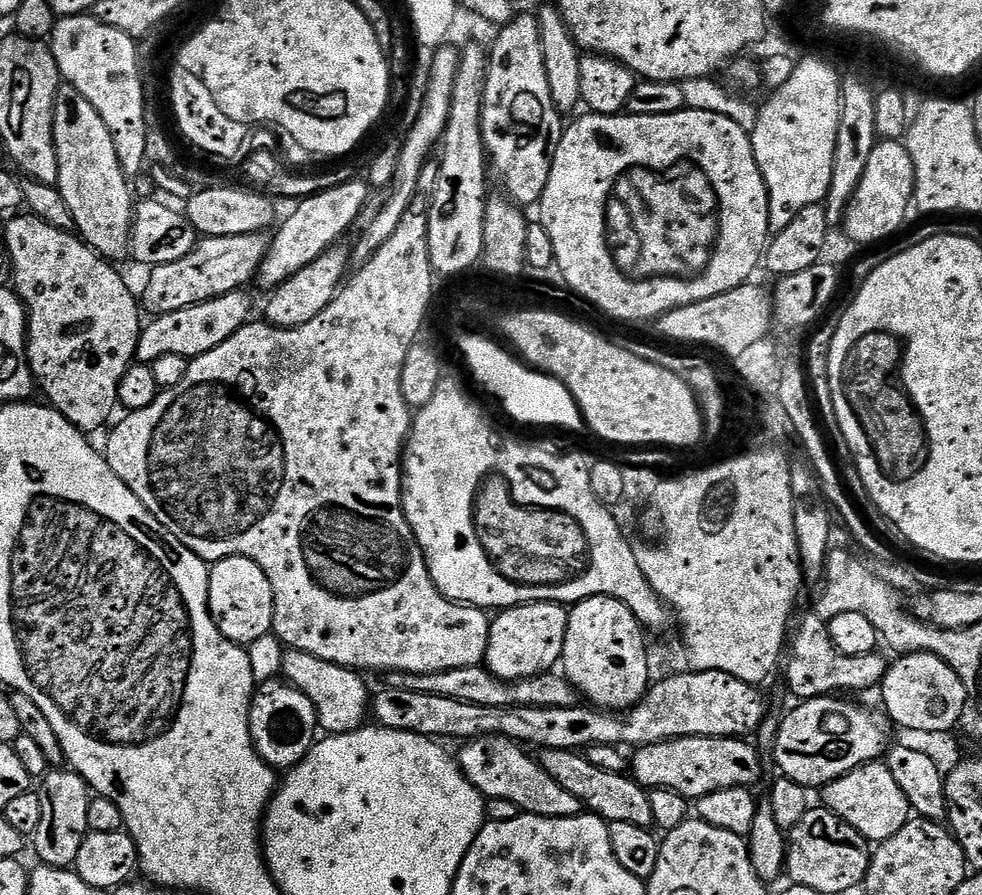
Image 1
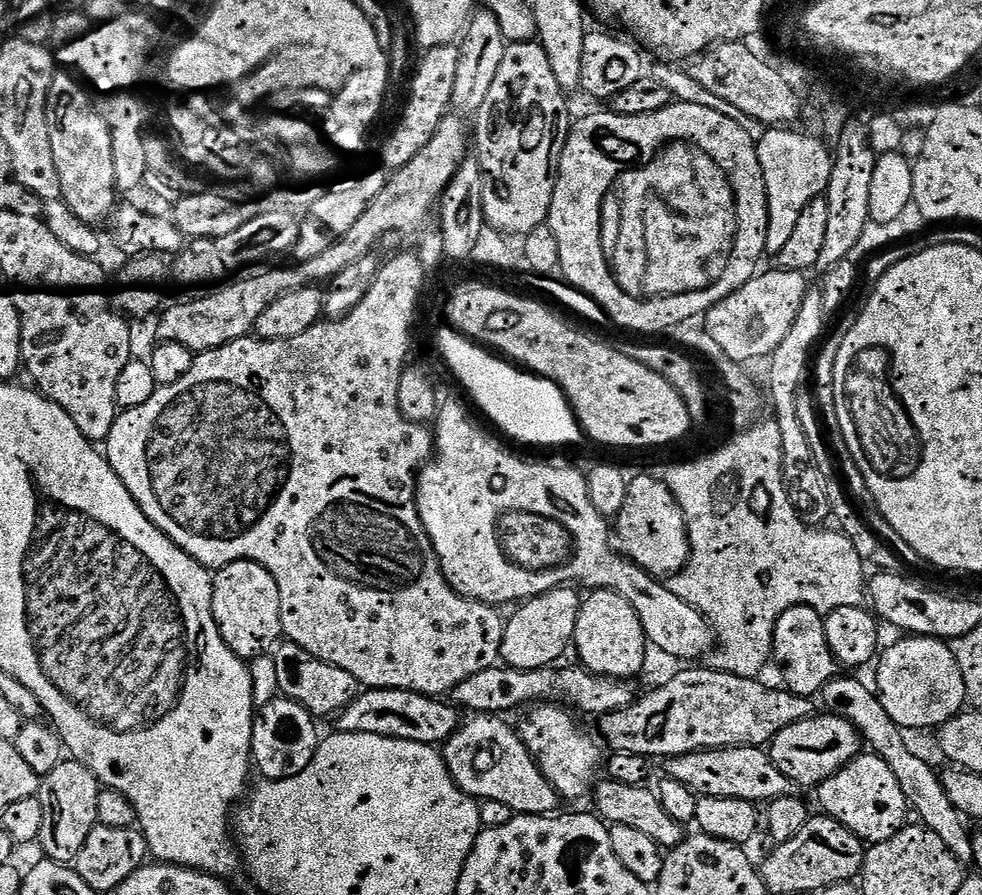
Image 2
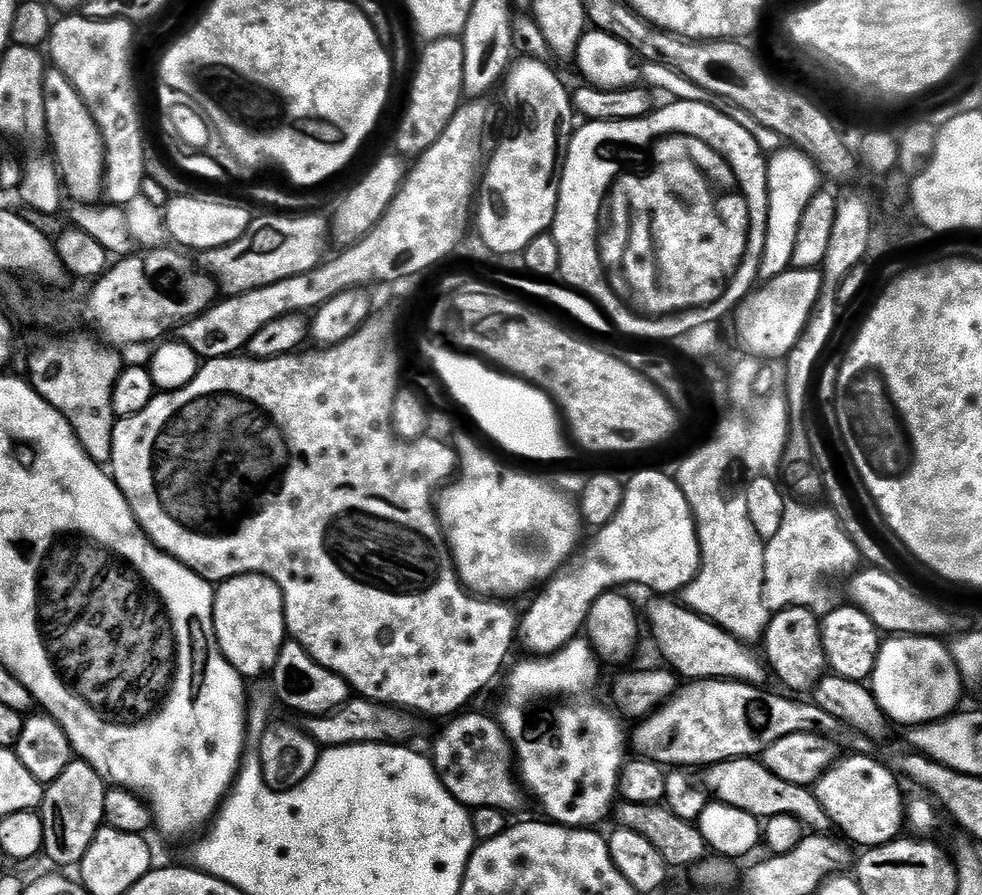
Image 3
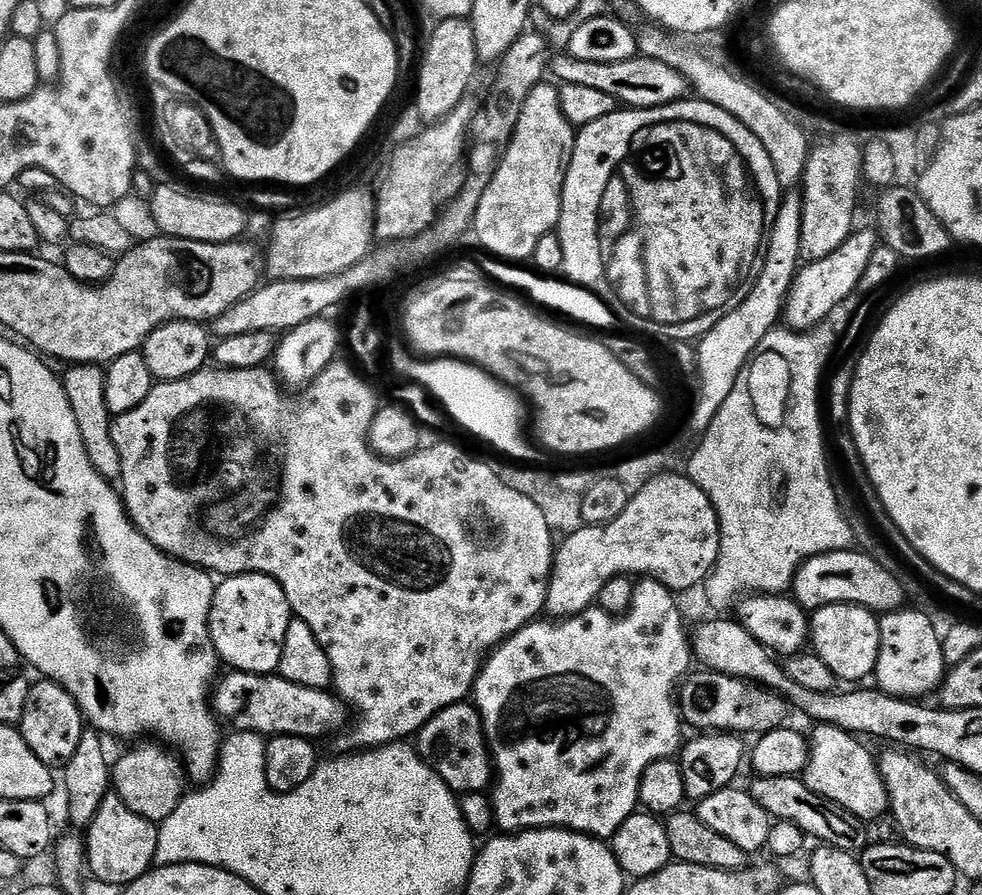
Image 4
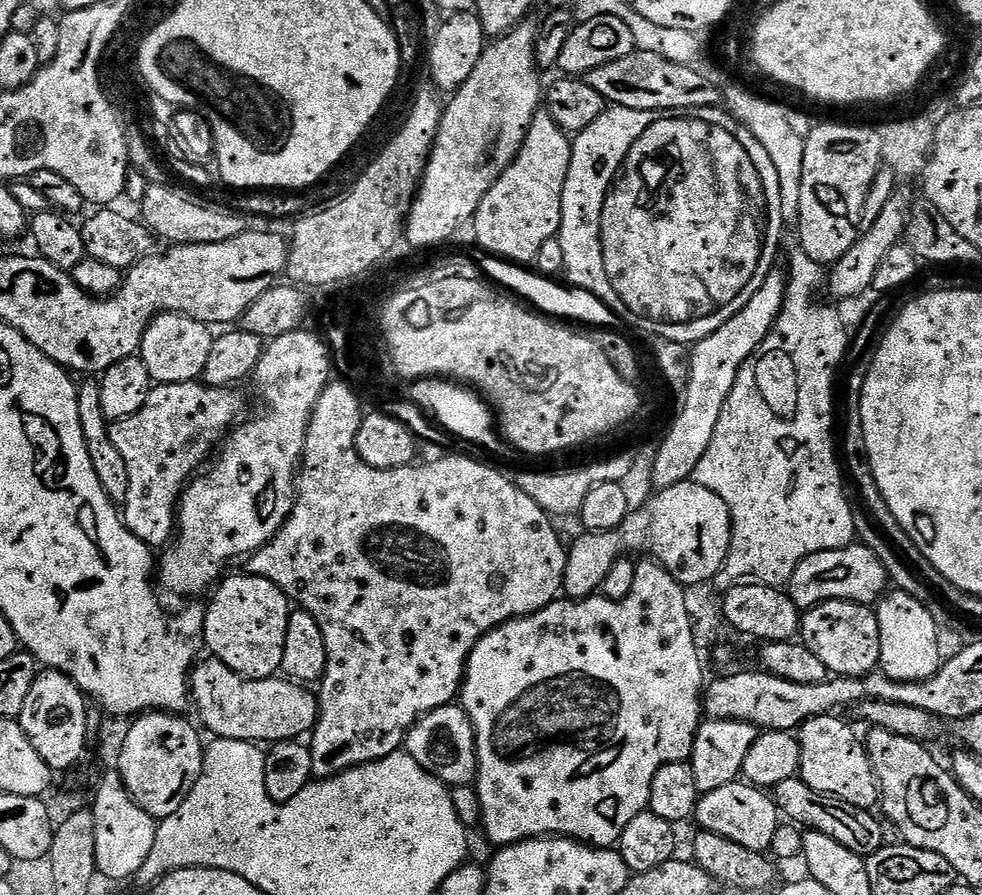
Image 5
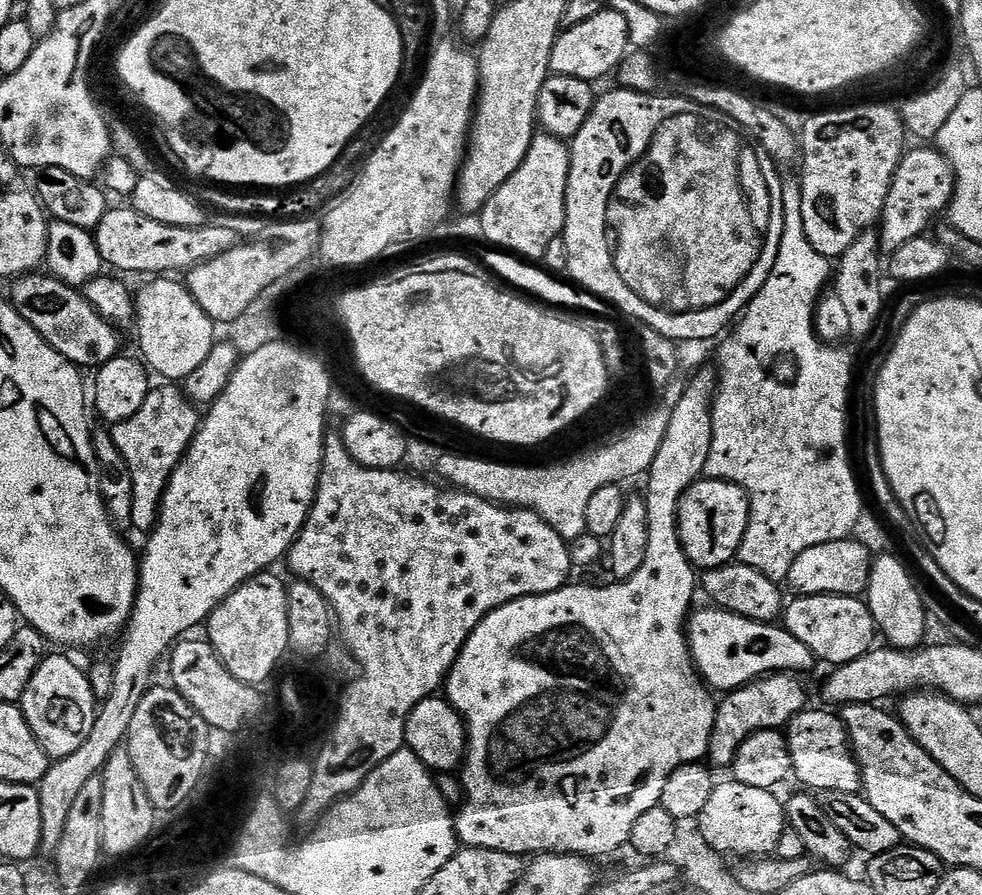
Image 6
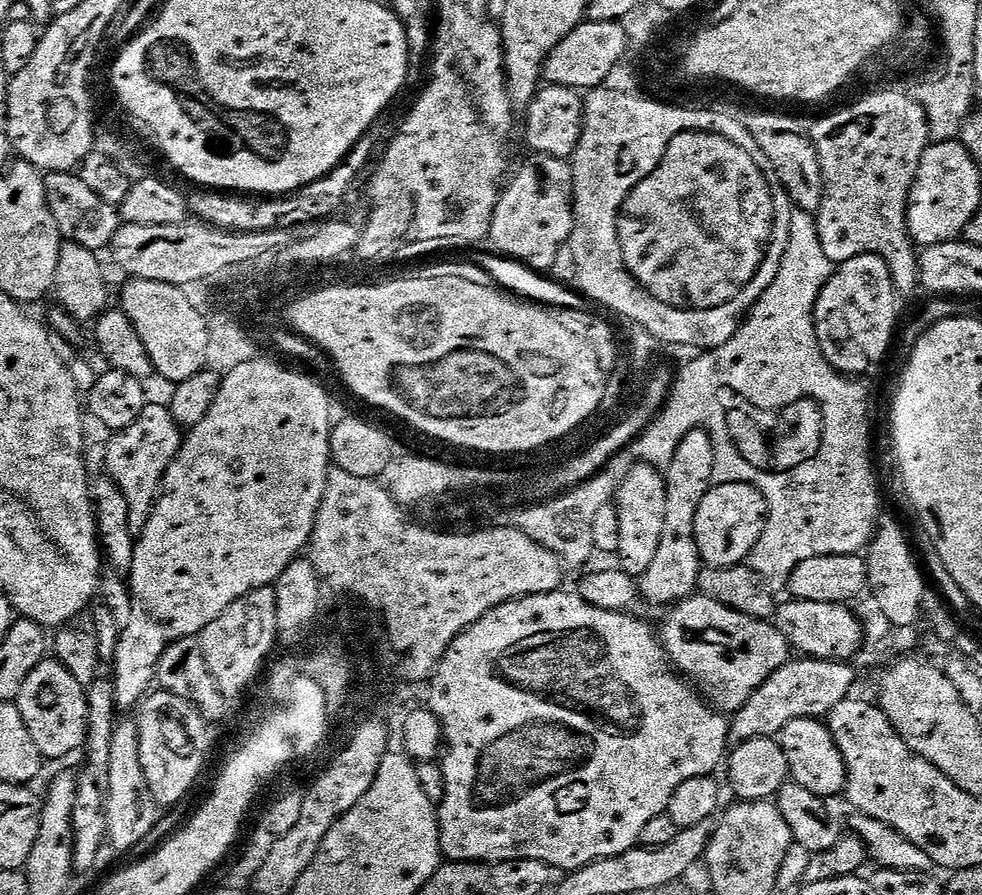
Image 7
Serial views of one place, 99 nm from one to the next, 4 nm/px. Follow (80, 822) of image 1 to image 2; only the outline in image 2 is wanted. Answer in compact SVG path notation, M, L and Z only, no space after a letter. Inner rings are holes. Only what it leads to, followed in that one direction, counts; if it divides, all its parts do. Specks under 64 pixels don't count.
M65 758L48 776L40 782L38 798L42 802L42 830L38 841L39 847L44 847L43 855L59 864L71 865L78 858L86 838L90 838L93 828L97 827L102 807L102 785L88 767L75 758Z

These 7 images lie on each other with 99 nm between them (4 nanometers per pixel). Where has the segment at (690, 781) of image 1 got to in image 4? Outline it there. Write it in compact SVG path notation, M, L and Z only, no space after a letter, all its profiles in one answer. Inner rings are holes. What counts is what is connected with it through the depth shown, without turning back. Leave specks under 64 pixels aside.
M757 775L756 781L750 785L750 791L758 806L766 810L768 815L776 820L794 822L804 832L805 837L812 836L824 846L831 846L838 850L846 850L853 854L863 853L869 843L865 821L859 820L850 810L814 794L805 786L803 779L795 776L762 776Z

